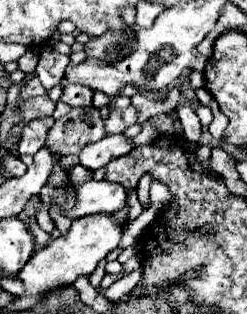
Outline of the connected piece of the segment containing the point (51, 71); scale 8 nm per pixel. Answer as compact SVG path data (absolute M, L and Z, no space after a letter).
M46 49L40 53L40 61L36 65L36 75L40 77L46 91L50 91L54 85L58 85L64 77L64 69L68 67L70 57L54 53L52 49Z

